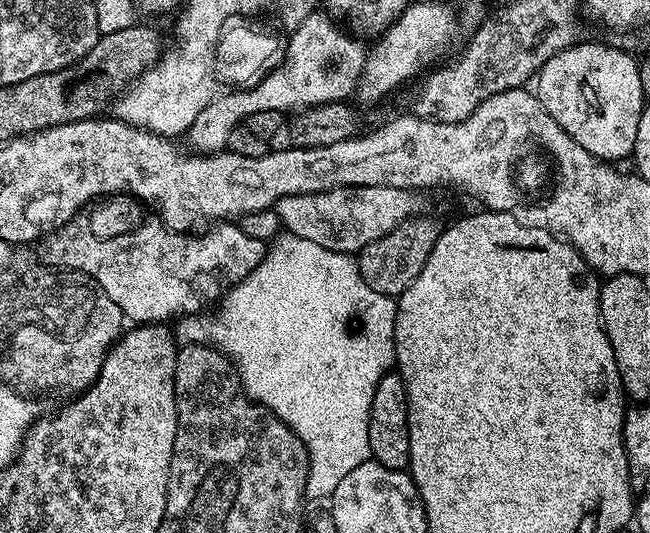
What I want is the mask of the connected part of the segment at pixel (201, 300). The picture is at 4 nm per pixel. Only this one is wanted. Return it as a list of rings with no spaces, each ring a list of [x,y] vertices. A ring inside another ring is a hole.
[[[137,199],[132,204],[122,204],[122,208],[116,208],[116,216],[112,216],[112,220],[116,220],[116,224],[112,224],[116,232],[120,232],[120,228],[128,232],[128,228],[131,228],[133,236],[123,240],[92,240],[92,232],[96,232],[96,228],[100,228],[104,220],[92,220],[92,216],[85,210],[77,219],[63,224],[60,229],[48,233],[39,241],[39,259],[53,270],[80,272],[83,276],[90,276],[98,287],[110,294],[111,300],[120,307],[124,317],[132,319],[133,316],[137,325],[168,322],[171,316],[183,318],[207,309],[204,308],[207,304],[215,305],[222,294],[240,284],[256,269],[266,251],[265,241],[250,238],[250,234],[243,232],[236,222],[216,222],[204,230],[209,232],[201,231],[199,234],[174,232],[164,225],[159,216],[145,210]],[[80,232],[88,232],[88,240],[80,240]]]

